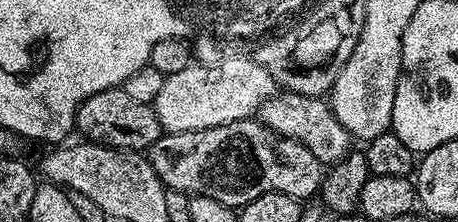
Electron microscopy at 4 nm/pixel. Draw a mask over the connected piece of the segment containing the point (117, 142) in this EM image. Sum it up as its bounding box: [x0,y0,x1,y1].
[75,86,162,152]

